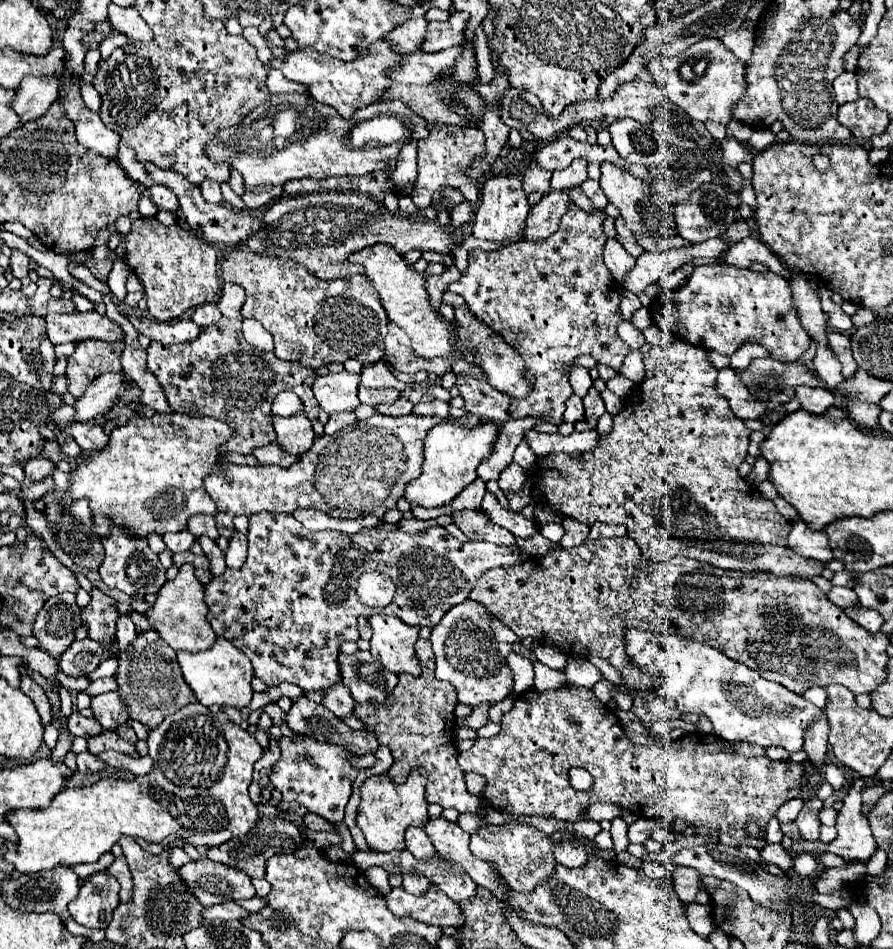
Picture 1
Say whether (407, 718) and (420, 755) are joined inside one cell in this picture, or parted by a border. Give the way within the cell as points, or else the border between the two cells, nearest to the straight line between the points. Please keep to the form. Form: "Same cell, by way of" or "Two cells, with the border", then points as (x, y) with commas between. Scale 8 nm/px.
Same cell, by way of (407, 740)

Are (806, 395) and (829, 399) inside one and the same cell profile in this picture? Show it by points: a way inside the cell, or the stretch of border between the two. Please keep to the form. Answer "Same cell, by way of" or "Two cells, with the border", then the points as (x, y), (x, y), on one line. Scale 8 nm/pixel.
Same cell, by way of (818, 401)

